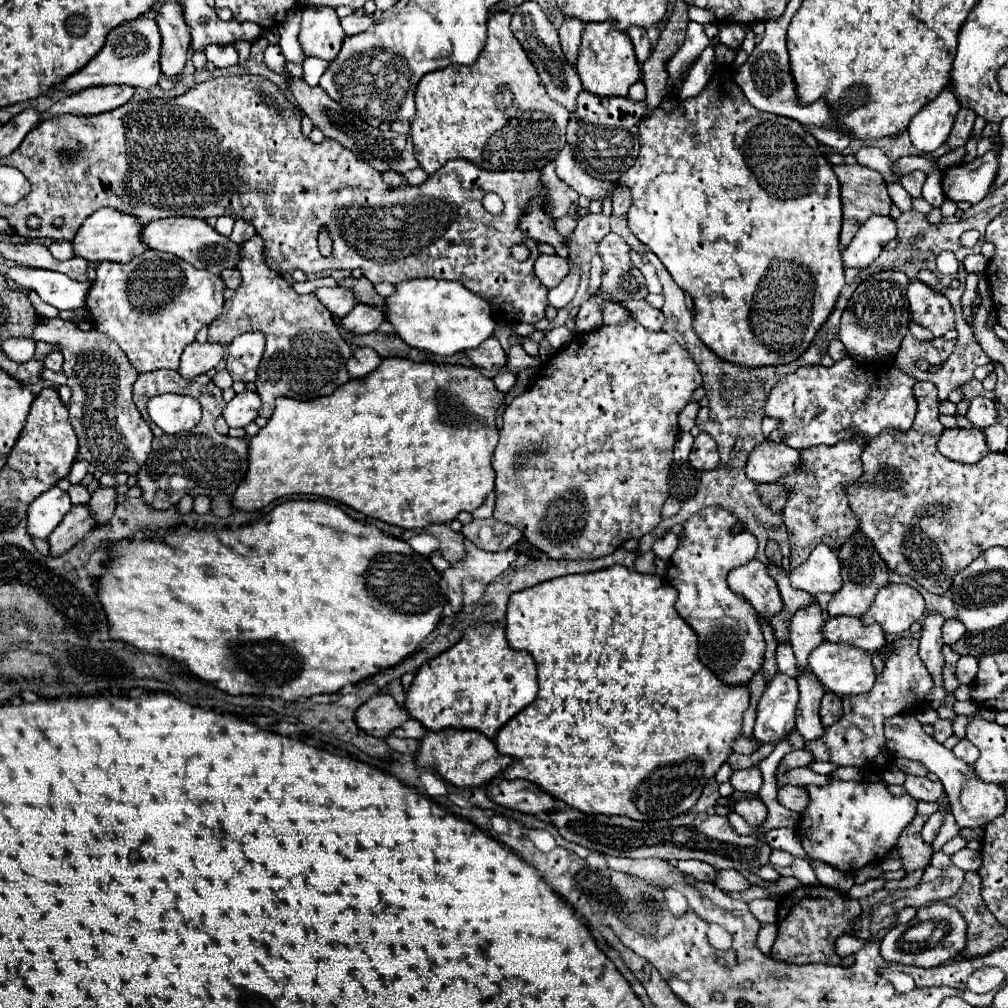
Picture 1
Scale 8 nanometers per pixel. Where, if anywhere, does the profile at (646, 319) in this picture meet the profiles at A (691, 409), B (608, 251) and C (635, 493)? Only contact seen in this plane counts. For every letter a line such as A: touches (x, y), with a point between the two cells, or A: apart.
A: apart
B: touches (631, 299)
C: touches (646, 327)

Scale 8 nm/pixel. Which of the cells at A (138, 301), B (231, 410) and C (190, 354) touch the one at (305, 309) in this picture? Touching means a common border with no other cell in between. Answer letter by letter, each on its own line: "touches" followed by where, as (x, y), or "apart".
A: touches (218, 315)
B: touches (260, 401)
C: touches (217, 342)

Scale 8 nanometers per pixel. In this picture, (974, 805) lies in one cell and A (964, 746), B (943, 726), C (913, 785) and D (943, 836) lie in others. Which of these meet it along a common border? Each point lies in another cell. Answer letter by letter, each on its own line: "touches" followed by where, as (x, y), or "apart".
A: touches (959, 758)
B: touches (936, 740)
C: touches (942, 786)
D: touches (953, 816)

